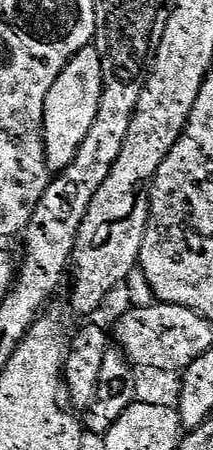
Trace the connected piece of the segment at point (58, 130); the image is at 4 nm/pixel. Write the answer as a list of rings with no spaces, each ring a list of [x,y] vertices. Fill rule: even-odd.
[[[88,46],[80,50],[75,57],[61,70],[57,82],[49,90],[45,98],[45,114],[43,115],[43,141],[45,142],[45,154],[47,155],[47,166],[52,173],[60,174],[75,160],[75,155],[81,150],[81,144],[93,130],[93,124],[99,116],[99,107],[103,97],[103,56],[99,49]]]

